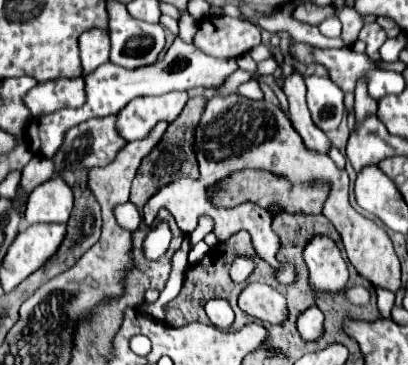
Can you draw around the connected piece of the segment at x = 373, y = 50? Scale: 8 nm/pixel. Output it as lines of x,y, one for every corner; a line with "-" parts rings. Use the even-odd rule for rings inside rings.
378,23
364,25
358,37
366,43
366,55
368,55
372,61
382,61
382,57
380,57
380,47
382,47
382,43
386,41
386,33
382,31
382,27
380,27

